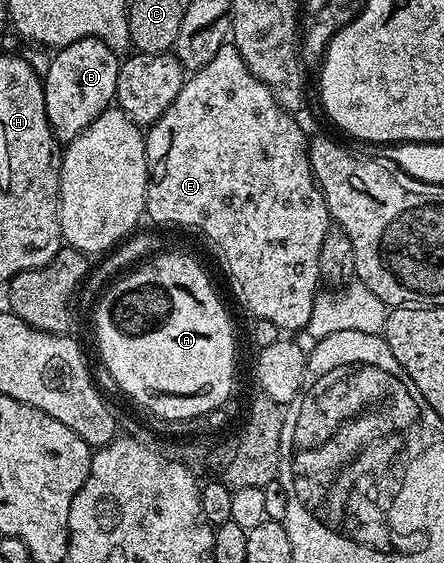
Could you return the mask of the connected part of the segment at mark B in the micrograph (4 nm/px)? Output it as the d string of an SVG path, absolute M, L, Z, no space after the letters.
M81 38L61 47L50 62L46 74L44 70L44 104L48 112L50 126L59 143L71 142L96 116L111 109L116 98L119 55L102 38Z

